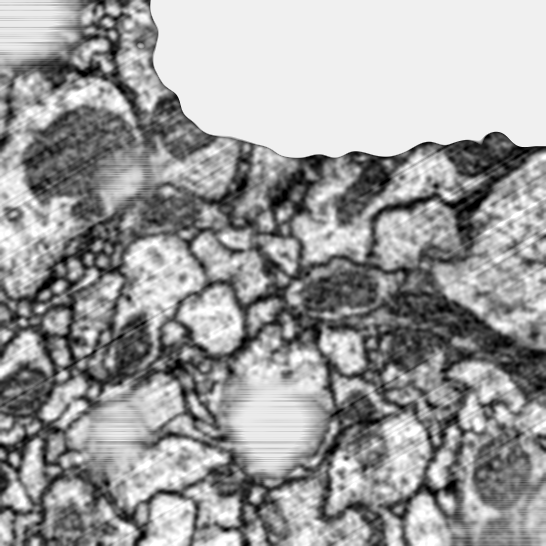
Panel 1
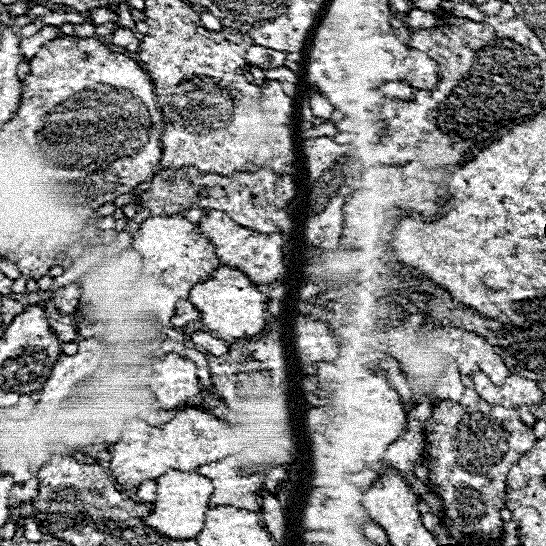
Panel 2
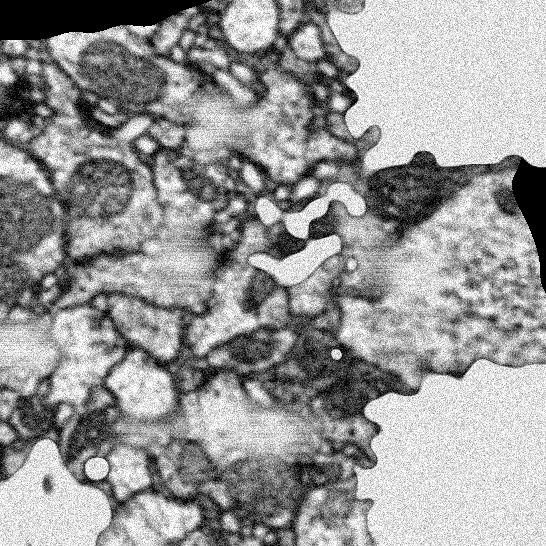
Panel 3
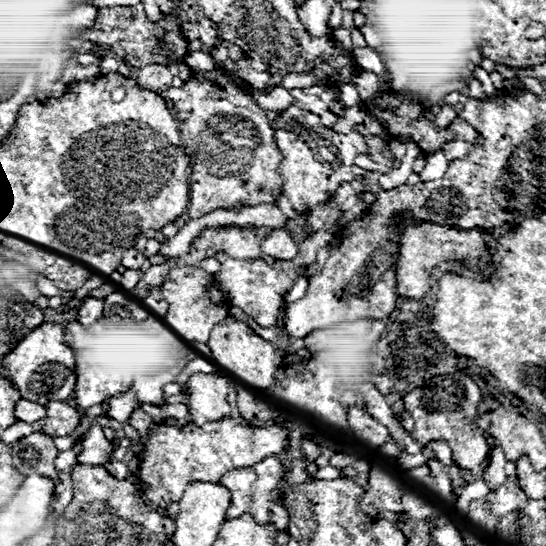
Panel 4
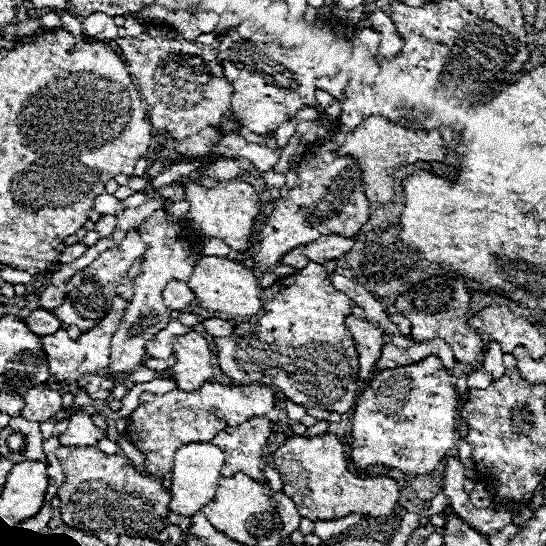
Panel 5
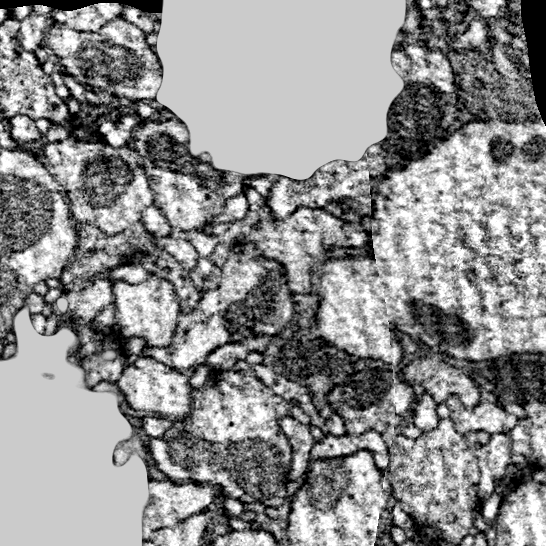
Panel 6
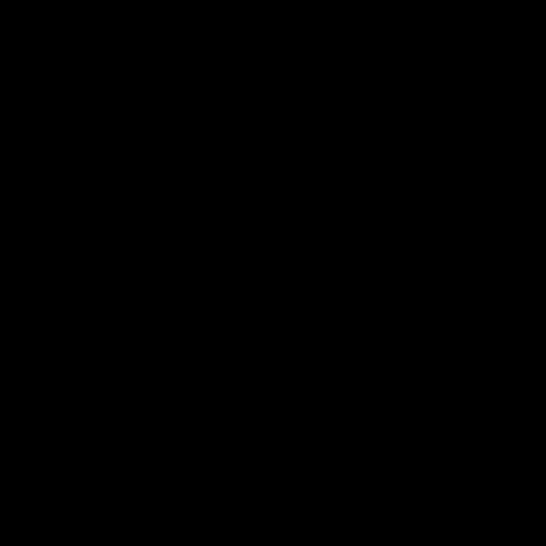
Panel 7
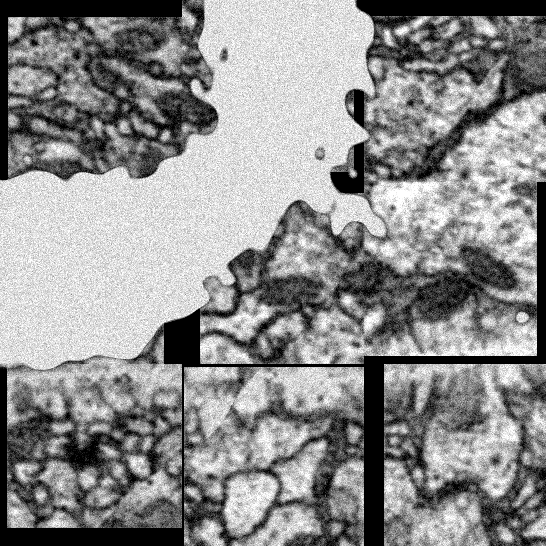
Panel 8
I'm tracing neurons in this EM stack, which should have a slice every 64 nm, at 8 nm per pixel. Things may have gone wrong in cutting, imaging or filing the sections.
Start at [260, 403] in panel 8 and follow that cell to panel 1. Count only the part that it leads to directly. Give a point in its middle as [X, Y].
[161, 397]

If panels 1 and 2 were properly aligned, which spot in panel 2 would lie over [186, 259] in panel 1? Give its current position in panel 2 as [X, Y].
[201, 241]

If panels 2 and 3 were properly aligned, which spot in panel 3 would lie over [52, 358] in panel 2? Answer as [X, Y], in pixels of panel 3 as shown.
[2, 461]

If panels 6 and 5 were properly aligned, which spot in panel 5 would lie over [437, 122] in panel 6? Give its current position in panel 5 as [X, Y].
[499, 62]

